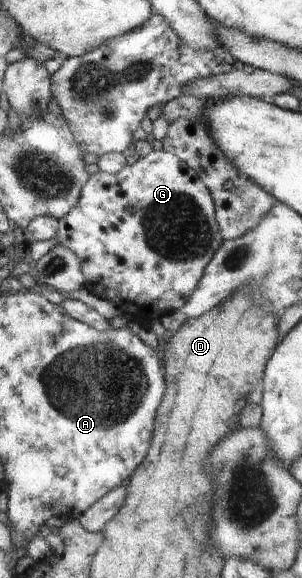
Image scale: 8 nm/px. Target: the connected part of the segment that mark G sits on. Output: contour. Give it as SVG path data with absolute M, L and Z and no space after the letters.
M164 149L153 150L147 156L138 158L134 164L123 166L117 174L109 174L100 170L98 173L89 175L80 192L77 204L69 210L65 217L58 219L57 239L59 244L75 254L79 264L81 264L81 272L85 276L85 280L87 278L87 282L91 284L94 294L98 294L101 298L113 302L129 319L145 325L151 324L155 320L160 320L165 314L179 311L182 306L189 302L191 294L197 290L207 264L209 264L213 254L217 252L223 241L215 216L216 210L213 197L198 175L179 160L175 154Z

